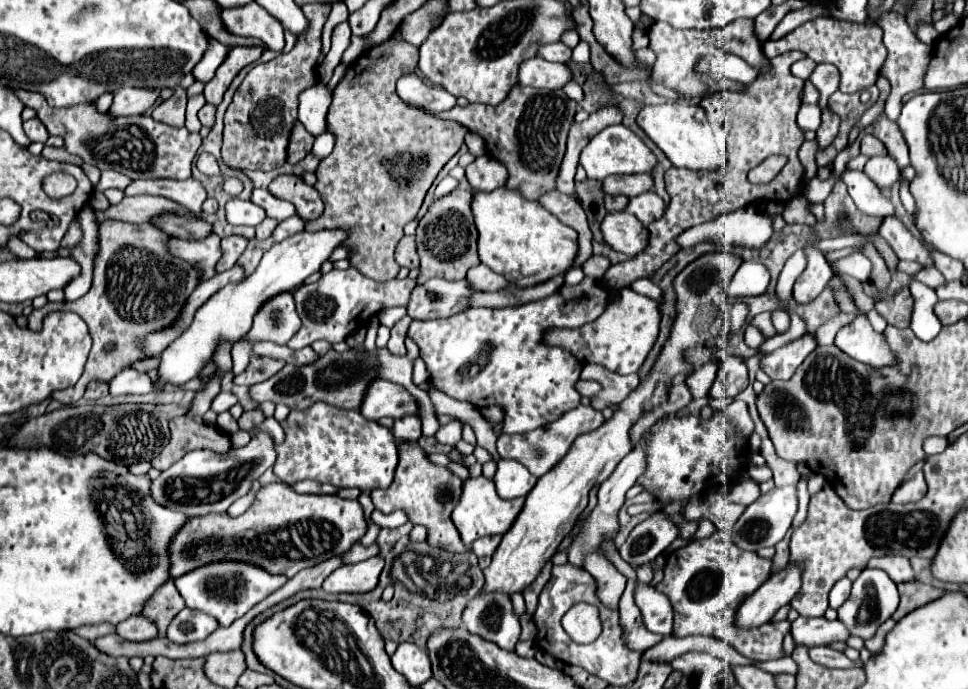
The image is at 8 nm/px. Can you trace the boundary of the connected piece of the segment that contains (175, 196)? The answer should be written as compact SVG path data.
M136 179L132 181L126 191L126 195L138 195L138 193L148 193L148 195L162 195L178 205L184 205L188 211L192 213L200 213L202 211L202 203L206 201L206 191L202 187L200 181L196 179L184 179L184 181L176 181L176 179Z

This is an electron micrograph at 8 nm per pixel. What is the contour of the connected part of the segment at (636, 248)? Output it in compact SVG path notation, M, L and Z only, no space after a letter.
M618 211L612 215L608 213L602 221L602 233L604 241L614 251L626 253L630 257L636 257L648 245L648 229L626 211Z

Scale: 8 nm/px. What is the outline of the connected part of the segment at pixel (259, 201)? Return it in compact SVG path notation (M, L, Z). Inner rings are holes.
M254 189L252 195L250 195L250 201L256 203L256 205L260 205L260 207L266 211L266 215L268 215L268 217L274 217L276 221L282 221L282 219L286 219L286 217L292 217L294 211L296 211L292 203L274 197L274 195L272 195L270 191L266 191L266 189Z

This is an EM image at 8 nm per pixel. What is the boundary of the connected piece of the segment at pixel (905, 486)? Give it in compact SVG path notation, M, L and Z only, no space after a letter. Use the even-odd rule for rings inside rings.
M918 471L912 479L904 481L892 495L892 501L894 503L912 503L912 501L918 501L920 497L924 497L926 493L926 479L924 479L924 473Z

